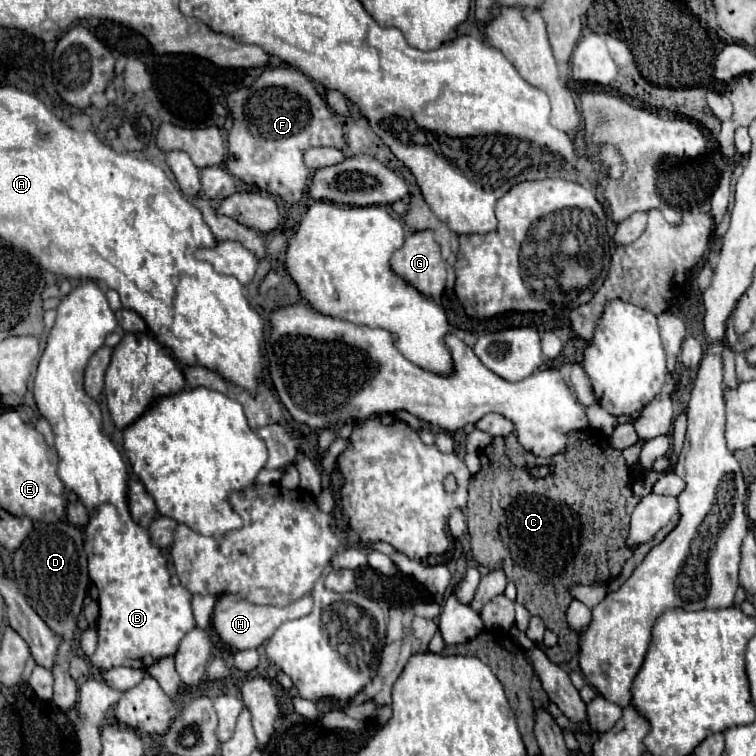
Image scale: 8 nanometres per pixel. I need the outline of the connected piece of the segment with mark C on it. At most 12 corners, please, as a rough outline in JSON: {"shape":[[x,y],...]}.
{"shape":[[572,434],[544,478],[480,452],[472,556],[558,634],[610,582],[640,496],[622,452]]}

